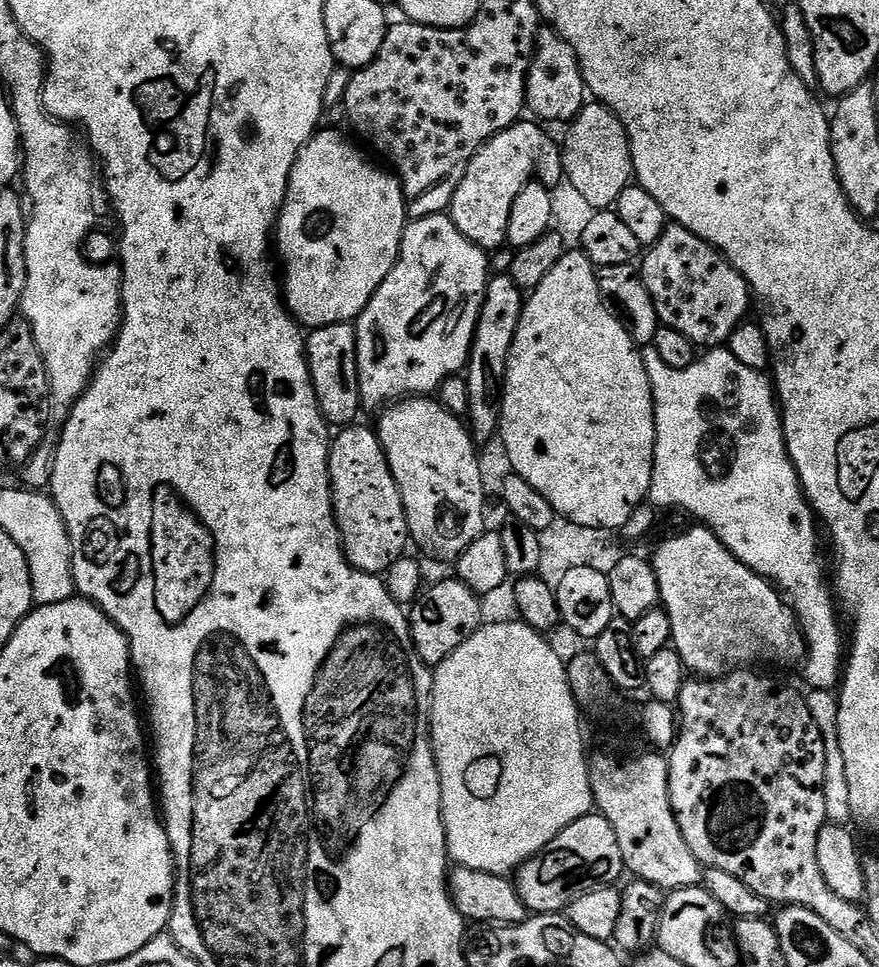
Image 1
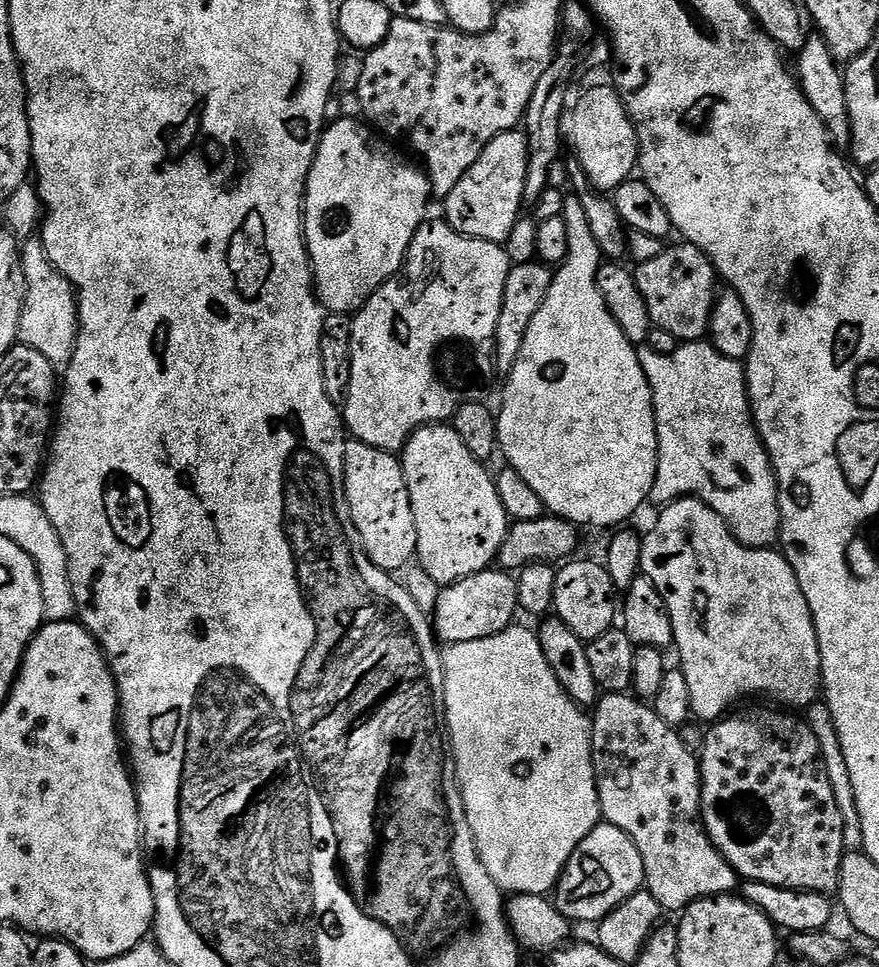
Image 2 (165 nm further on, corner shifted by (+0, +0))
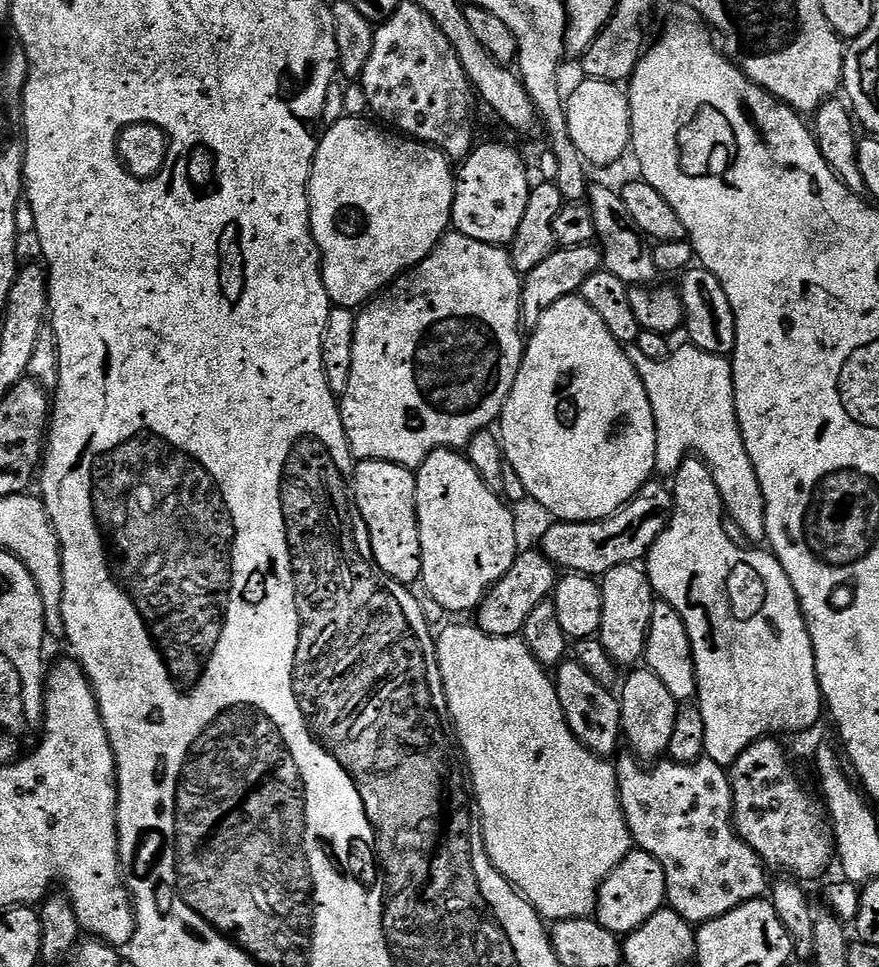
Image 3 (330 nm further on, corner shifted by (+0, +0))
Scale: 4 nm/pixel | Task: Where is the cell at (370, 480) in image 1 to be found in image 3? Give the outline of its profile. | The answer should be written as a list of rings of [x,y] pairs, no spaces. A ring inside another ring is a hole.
[[[359,461],[354,468],[354,503],[362,521],[363,531],[370,534],[376,565],[399,584],[415,585],[420,580],[422,570],[415,471],[398,466],[394,462]]]

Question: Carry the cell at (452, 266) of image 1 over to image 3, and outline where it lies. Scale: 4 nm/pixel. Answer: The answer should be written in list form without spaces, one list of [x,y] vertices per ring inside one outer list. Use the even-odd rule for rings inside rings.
[[[455,230],[444,235],[436,243],[435,250],[422,263],[399,276],[393,284],[389,284],[357,315],[354,330],[354,363],[350,365],[350,386],[346,386],[346,394],[339,401],[340,417],[353,457],[357,461],[394,462],[403,468],[415,470],[431,452],[436,452],[440,448],[467,449],[474,434],[491,429],[499,421],[500,413],[504,411],[506,398],[510,398],[514,378],[518,378],[518,370],[524,361],[526,332],[520,319],[521,310],[522,276],[516,272],[511,251],[507,247],[478,242],[474,238],[466,238],[466,234]]]

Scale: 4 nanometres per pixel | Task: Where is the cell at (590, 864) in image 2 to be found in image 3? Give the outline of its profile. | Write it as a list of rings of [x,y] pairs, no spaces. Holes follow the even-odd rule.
[[[633,850],[600,884],[594,918],[603,928],[623,938],[638,930],[638,926],[642,926],[648,918],[654,918],[654,914],[665,907],[667,899],[666,874],[658,858],[654,858],[649,852]]]

